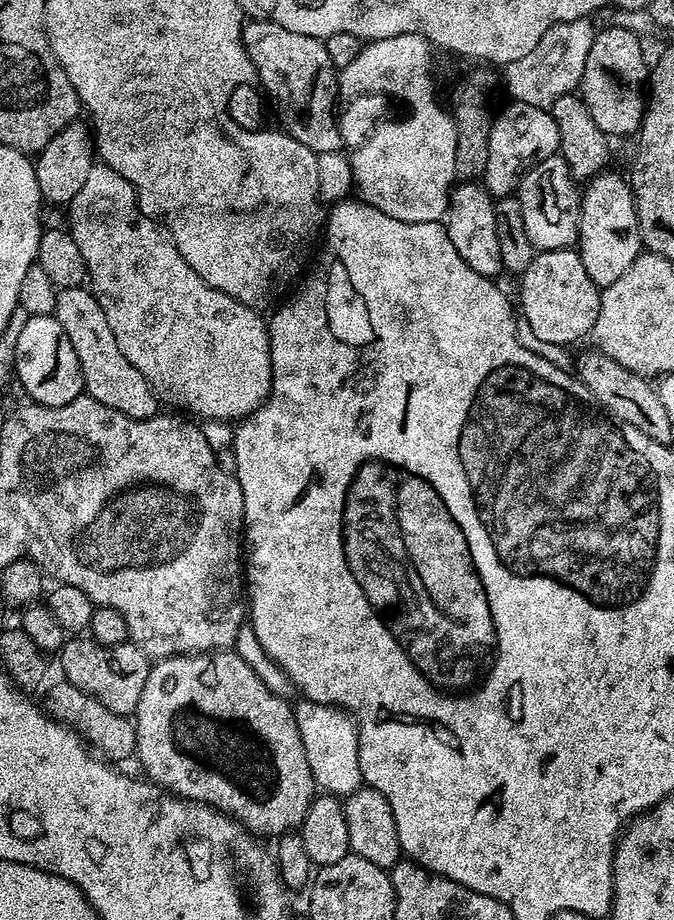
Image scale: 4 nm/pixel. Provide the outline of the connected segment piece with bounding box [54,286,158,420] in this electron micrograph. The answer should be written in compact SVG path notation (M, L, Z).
M87 287L61 288L56 293L57 322L66 330L66 338L70 338L70 346L74 346L74 354L78 354L78 362L84 379L84 392L93 396L102 406L110 406L110 410L118 410L135 420L145 420L157 415L158 397L152 387L142 378L134 366L118 350L118 342L114 338L114 330L110 330L110 322L106 322L106 314L102 314L102 306L98 306L96 295Z

